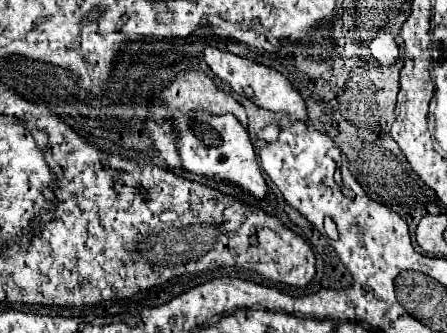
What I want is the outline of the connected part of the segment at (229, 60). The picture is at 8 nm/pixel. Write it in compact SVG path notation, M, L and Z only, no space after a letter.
M205 48L205 62L207 66L213 70L213 74L225 82L229 82L229 86L249 98L253 104L257 104L259 108L265 108L269 112L283 112L283 114L295 114L297 120L303 120L305 124L309 124L309 116L307 116L307 106L301 98L301 94L289 84L289 80L279 74L277 70L273 68L267 68L267 66L261 66L261 64L255 64L247 58L241 58L241 56L235 56L231 52L221 52L217 48Z

